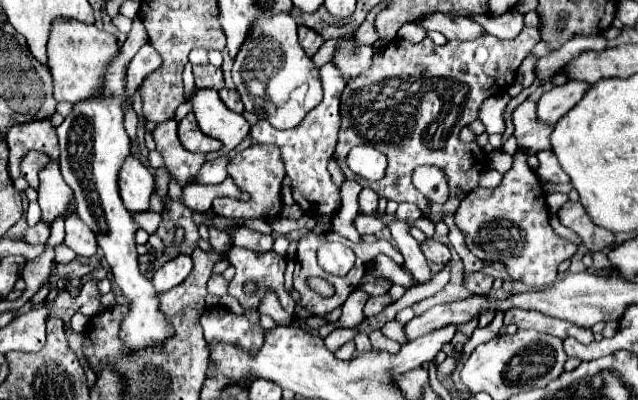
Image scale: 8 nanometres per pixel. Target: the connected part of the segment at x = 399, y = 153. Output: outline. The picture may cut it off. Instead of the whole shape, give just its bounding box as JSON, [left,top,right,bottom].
[337,27,541,223]

